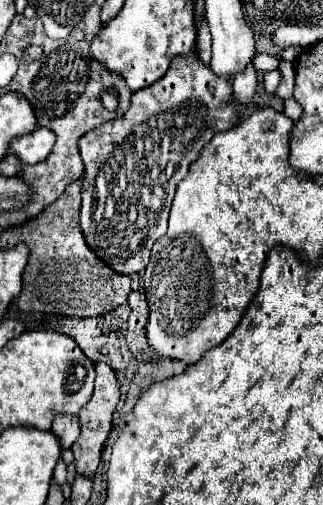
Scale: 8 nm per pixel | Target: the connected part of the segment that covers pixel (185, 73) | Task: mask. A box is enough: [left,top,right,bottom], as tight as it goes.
[78,53,240,275]

